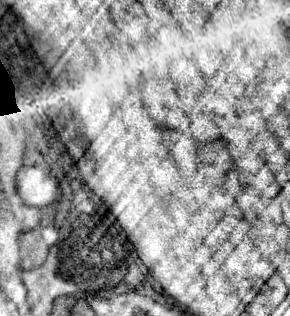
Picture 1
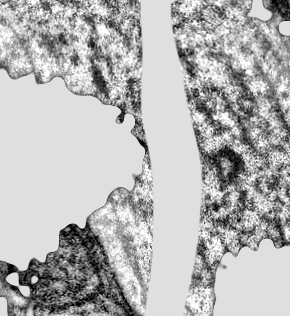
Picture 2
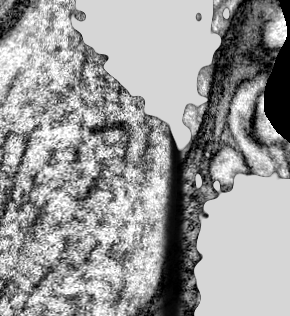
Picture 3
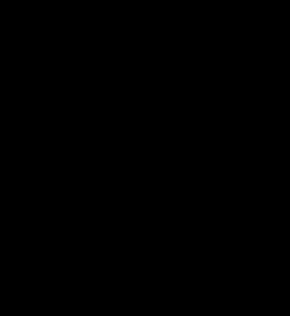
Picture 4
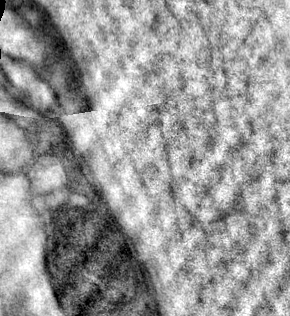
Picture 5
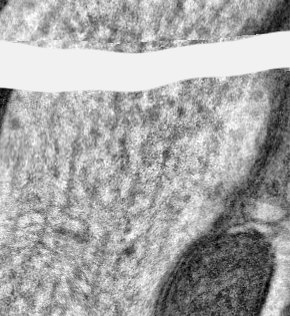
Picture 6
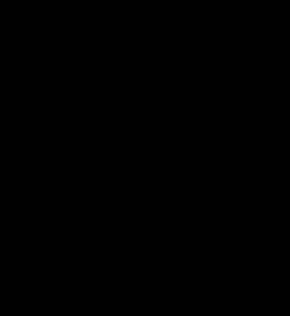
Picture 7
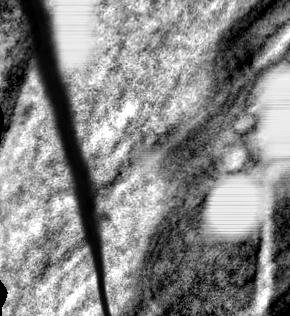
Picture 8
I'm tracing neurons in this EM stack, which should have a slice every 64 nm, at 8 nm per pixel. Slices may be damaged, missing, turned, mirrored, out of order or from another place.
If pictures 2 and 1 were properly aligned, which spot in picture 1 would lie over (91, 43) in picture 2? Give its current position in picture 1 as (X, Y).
(144, 27)

